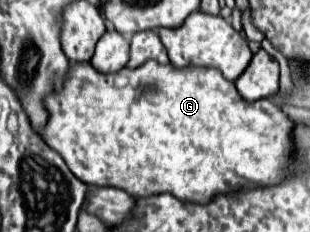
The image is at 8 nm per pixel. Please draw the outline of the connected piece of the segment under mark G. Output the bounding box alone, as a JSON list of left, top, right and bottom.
[39,62,293,204]

